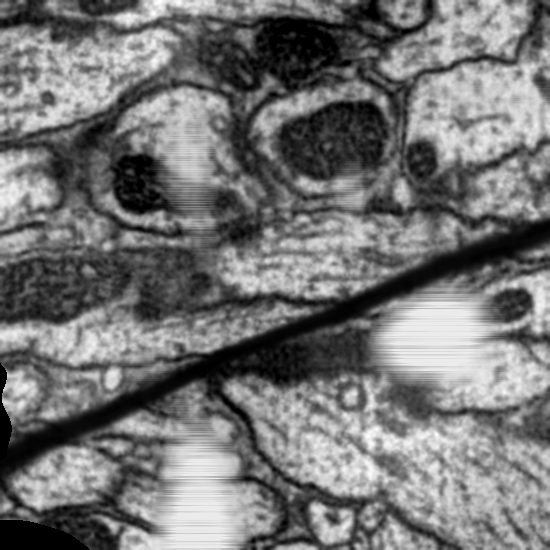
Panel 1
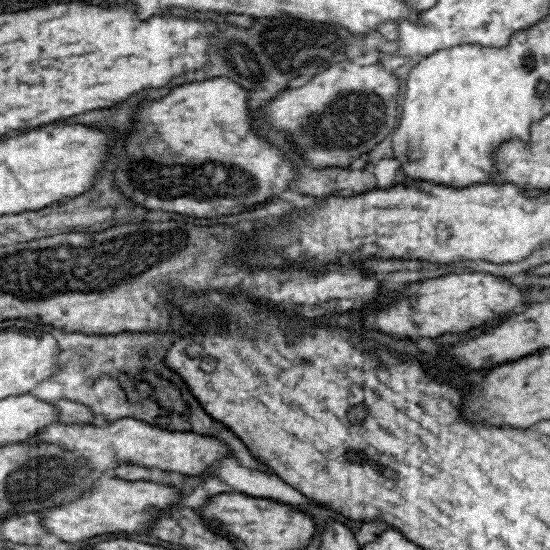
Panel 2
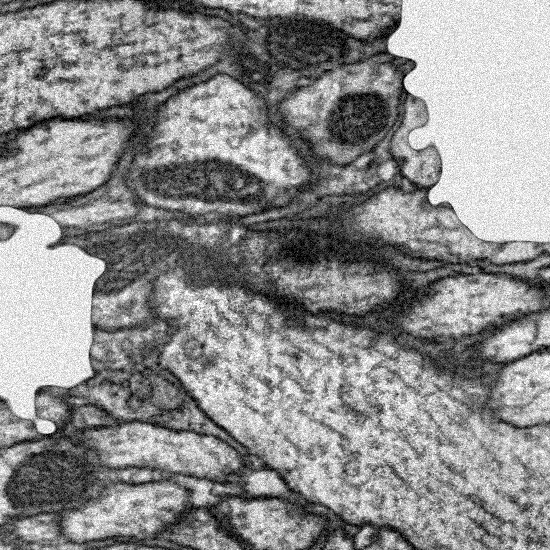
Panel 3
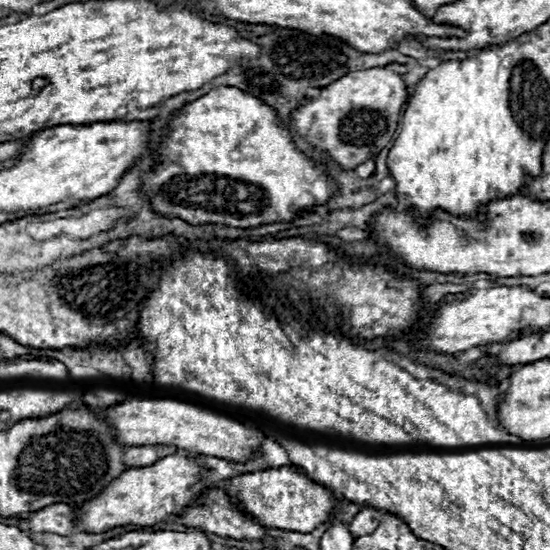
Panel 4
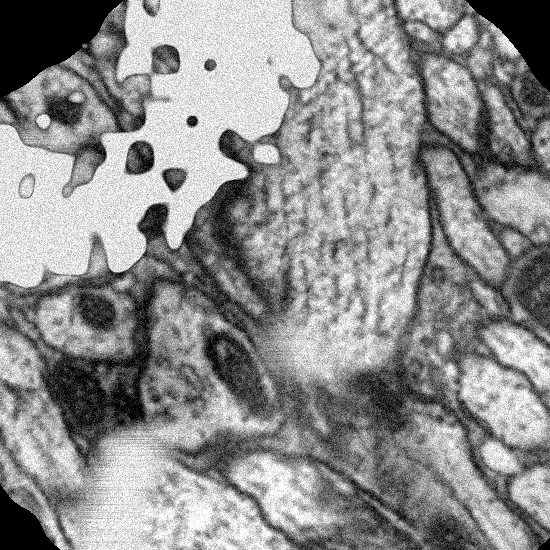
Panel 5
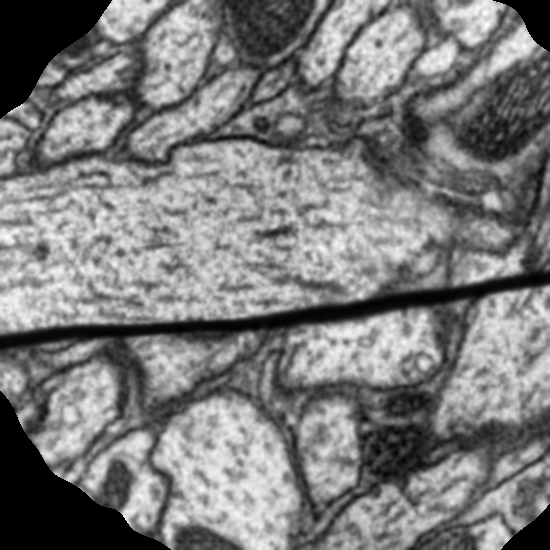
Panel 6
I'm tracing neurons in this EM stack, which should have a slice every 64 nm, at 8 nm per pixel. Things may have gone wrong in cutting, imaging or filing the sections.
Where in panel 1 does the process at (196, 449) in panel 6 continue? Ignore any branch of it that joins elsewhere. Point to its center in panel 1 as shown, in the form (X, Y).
(460, 119)

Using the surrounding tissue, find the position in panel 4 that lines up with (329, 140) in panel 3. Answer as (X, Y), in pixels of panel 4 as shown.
(328, 149)

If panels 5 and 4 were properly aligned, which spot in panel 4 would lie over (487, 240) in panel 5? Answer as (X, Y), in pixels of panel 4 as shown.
(165, 435)

